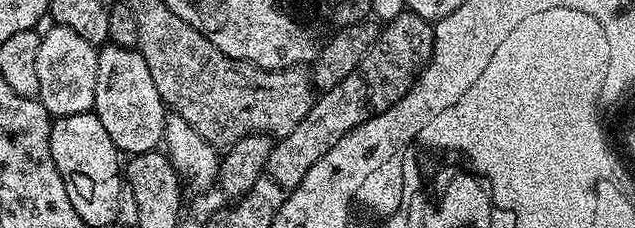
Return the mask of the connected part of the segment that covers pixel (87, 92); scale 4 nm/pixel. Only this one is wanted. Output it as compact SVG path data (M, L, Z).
M51 24L47 33L40 36L40 52L36 55L36 75L40 82L37 100L50 113L51 118L80 115L93 110L96 99L96 67L98 66L98 49L88 39L83 39L63 25Z

